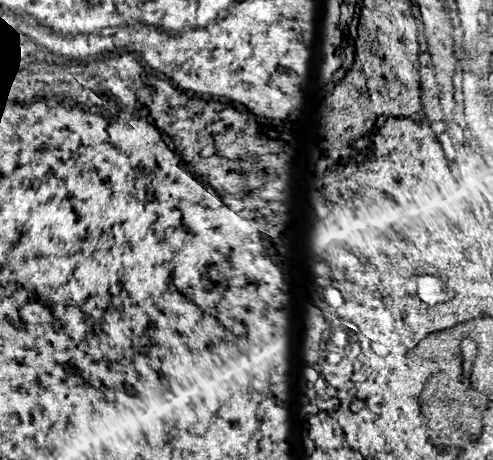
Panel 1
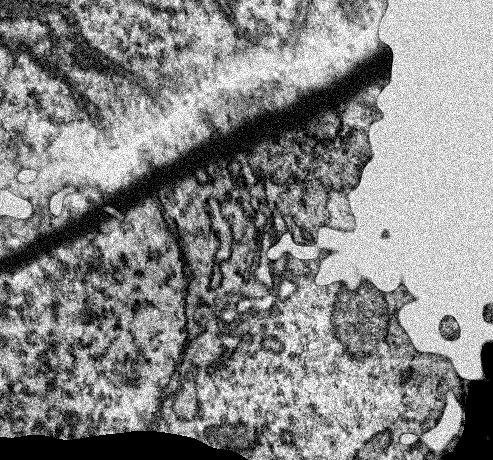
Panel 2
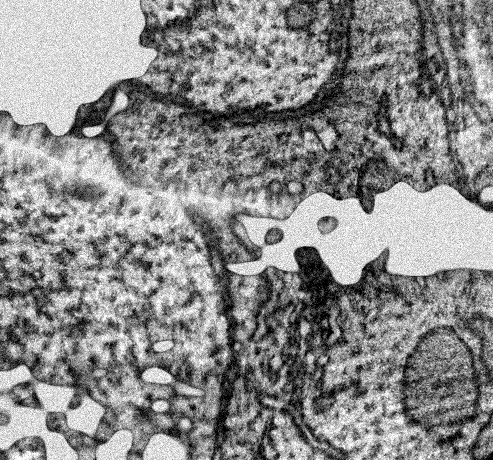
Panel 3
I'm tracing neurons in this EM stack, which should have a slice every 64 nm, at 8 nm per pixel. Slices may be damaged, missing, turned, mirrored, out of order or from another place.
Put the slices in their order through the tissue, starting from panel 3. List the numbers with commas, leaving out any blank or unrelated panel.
3, 1, 2

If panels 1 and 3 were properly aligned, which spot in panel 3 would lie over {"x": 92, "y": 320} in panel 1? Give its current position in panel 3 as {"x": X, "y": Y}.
{"x": 38, "y": 291}

